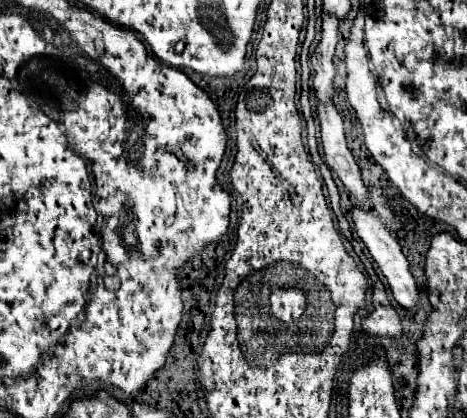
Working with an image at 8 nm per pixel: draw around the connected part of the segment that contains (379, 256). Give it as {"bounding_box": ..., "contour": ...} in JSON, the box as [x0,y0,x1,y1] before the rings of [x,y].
{"bounding_box":[353,206,421,312],"contour":[[[359,206],[353,208],[353,222],[355,222],[355,230],[357,230],[359,238],[361,238],[363,244],[367,246],[369,254],[373,256],[373,260],[377,262],[381,274],[387,278],[389,288],[391,288],[395,300],[397,300],[403,308],[407,308],[407,310],[411,310],[411,312],[417,312],[419,306],[421,306],[419,286],[417,286],[413,274],[411,274],[411,270],[409,270],[409,262],[407,262],[407,258],[403,256],[401,246],[397,244],[397,240],[395,240],[395,238],[391,236],[391,232],[381,224],[379,218],[375,218],[371,212],[367,212],[367,210],[359,208]]]}

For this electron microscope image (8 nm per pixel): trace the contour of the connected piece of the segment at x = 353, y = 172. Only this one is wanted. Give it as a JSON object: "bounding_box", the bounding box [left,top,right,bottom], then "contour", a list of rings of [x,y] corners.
{"bounding_box":[317,102,369,206],"contour":[[[317,102],[317,114],[319,114],[319,126],[321,126],[321,144],[325,152],[325,160],[329,168],[339,176],[339,180],[345,184],[349,196],[363,206],[363,202],[369,202],[369,190],[361,180],[361,168],[357,166],[351,150],[347,148],[345,132],[343,132],[343,118],[335,110],[335,106],[319,104]]]}

